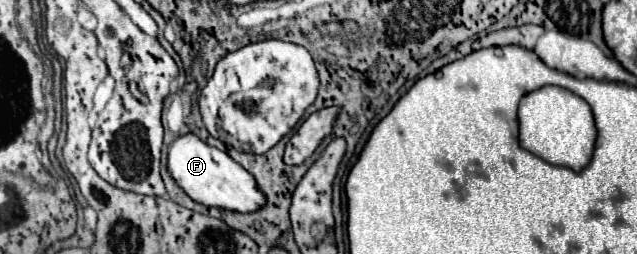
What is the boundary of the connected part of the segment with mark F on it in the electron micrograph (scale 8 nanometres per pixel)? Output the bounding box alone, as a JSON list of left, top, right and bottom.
[167,132,265,212]

